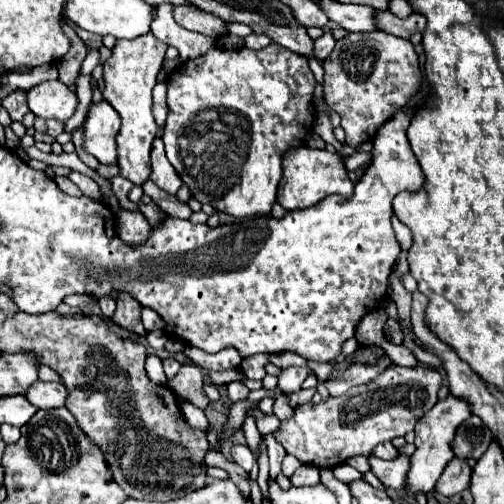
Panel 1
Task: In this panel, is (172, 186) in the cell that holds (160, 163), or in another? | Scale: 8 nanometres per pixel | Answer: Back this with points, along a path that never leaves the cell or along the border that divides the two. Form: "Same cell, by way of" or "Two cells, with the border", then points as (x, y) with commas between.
Same cell, by way of (169, 175)

